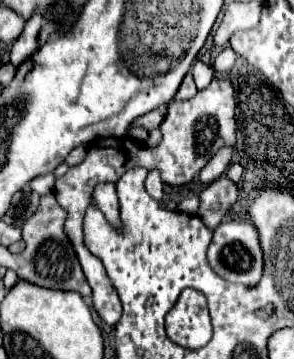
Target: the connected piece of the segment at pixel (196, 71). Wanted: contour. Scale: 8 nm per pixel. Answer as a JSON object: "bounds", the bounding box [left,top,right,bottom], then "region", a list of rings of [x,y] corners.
{"bounds":[191,60,213,90],"region":[[[197,60],[192,66],[191,74],[198,90],[202,90],[212,81],[213,69],[207,64]]]}

